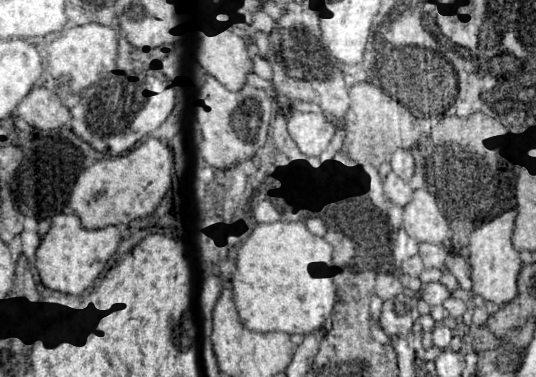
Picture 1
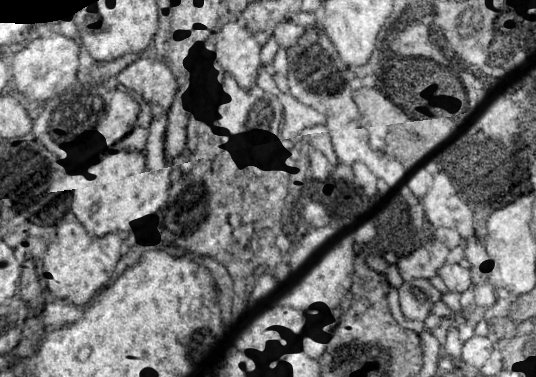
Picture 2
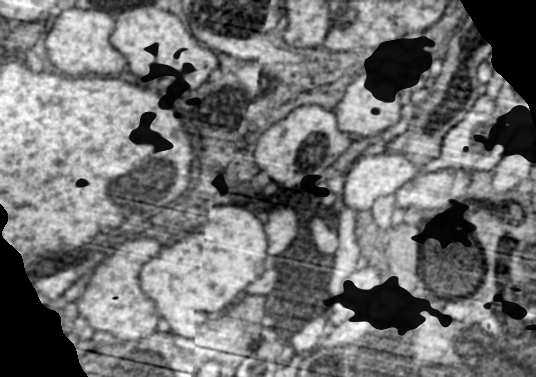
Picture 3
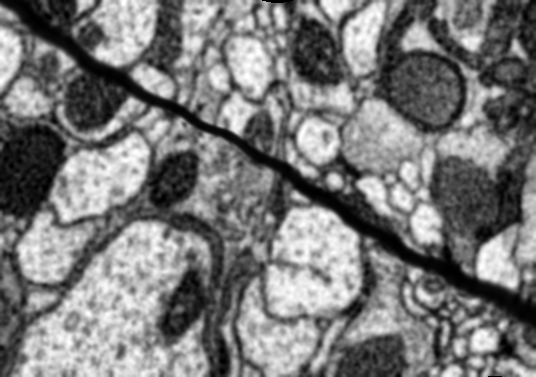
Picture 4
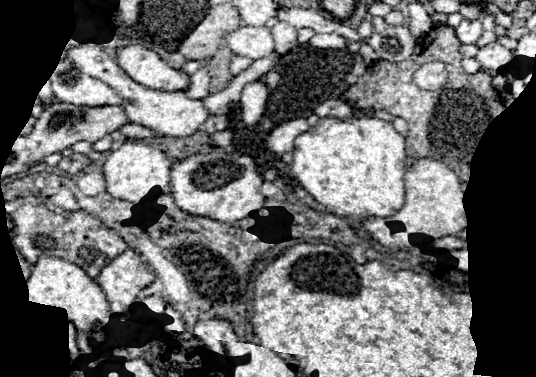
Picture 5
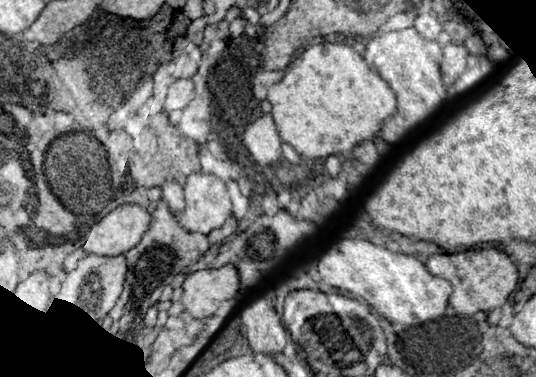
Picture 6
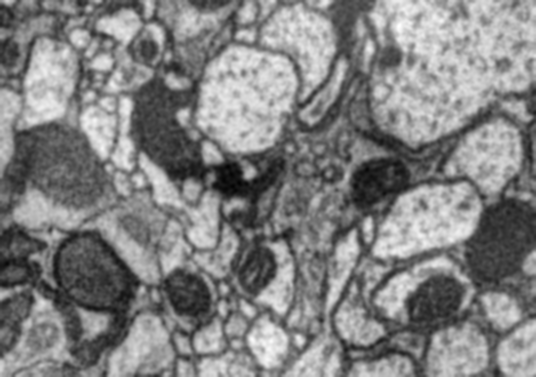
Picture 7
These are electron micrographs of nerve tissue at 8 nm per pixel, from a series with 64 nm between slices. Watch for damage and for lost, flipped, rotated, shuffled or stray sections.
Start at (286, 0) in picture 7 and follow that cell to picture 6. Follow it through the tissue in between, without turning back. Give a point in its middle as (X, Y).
(428, 25)

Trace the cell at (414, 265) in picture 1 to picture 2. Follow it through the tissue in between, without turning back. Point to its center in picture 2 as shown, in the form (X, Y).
(424, 264)

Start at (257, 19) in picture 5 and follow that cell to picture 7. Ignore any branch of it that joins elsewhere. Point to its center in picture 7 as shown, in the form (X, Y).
(120, 182)

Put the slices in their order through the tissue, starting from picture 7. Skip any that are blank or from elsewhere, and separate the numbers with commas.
7, 2, 1, 4, 6, 3, 5

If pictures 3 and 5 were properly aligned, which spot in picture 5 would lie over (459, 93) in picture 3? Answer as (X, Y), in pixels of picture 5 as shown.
(56, 122)

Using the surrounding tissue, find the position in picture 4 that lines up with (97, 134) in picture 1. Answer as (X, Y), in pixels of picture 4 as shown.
(80, 120)

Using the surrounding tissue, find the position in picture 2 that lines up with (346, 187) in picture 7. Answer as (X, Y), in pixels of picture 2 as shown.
(214, 207)

